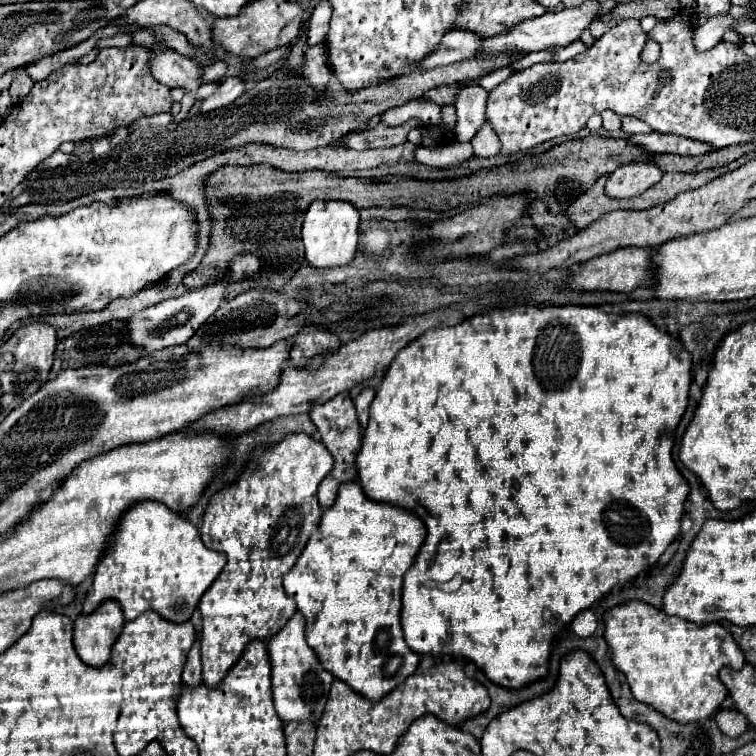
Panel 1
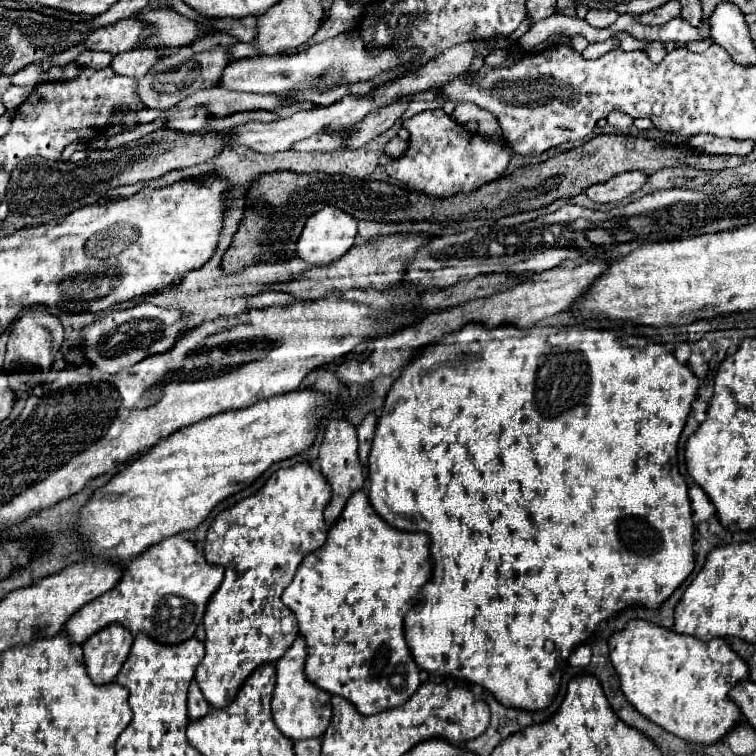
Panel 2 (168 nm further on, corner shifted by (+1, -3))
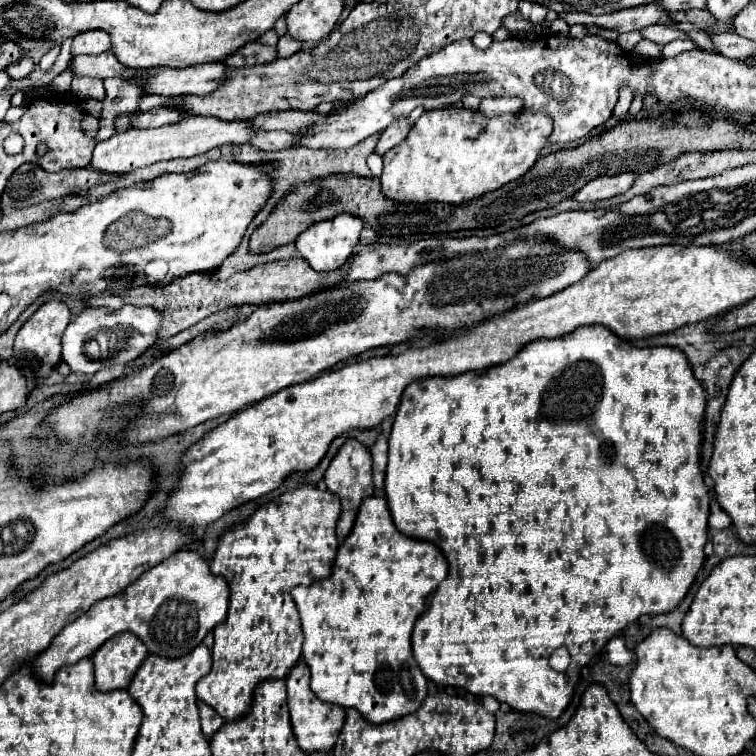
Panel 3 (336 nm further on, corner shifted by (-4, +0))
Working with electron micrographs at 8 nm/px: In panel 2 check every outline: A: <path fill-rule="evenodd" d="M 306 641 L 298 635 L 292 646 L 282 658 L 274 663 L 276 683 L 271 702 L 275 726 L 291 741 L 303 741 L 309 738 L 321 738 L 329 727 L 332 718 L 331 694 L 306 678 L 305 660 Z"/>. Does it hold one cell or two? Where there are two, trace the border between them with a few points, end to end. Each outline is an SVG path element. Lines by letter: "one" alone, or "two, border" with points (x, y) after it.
A: one

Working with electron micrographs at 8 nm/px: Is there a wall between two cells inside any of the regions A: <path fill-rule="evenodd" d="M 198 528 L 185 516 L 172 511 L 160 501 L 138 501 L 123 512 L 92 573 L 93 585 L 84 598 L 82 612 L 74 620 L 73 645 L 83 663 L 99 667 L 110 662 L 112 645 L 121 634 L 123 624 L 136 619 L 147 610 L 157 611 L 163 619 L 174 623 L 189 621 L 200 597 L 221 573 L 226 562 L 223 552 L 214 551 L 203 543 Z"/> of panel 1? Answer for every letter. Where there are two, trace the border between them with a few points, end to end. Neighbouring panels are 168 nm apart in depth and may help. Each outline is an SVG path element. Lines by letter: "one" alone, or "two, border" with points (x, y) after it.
A: two, border (82, 612), (89, 612), (106, 598), (113, 598), (119, 604), (122, 615), (126, 620)

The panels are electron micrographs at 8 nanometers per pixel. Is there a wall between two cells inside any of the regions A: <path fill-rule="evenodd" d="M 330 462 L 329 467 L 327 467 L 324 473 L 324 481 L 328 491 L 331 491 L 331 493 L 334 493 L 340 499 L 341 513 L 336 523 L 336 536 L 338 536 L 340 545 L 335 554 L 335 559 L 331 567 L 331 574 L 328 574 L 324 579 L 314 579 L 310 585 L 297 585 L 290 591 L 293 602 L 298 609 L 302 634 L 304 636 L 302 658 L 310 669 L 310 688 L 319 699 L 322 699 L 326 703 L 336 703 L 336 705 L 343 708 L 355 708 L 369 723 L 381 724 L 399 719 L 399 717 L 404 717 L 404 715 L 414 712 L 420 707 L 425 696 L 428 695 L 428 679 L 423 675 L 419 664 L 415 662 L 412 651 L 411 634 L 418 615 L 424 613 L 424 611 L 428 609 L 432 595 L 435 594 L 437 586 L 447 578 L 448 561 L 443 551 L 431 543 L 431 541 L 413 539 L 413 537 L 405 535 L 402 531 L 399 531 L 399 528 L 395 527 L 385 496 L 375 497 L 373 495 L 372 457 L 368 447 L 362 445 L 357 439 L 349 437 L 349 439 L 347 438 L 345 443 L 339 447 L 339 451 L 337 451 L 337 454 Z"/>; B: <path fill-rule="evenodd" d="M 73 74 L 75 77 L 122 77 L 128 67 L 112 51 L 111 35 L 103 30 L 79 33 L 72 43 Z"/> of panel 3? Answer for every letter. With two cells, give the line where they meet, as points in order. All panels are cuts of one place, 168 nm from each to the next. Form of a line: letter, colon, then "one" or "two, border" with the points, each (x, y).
A: two, border (373, 496), (367, 496), (359, 504), (348, 534), (340, 541)
B: two, border (111, 51), (107, 50), (98, 54), (81, 53), (73, 56)

